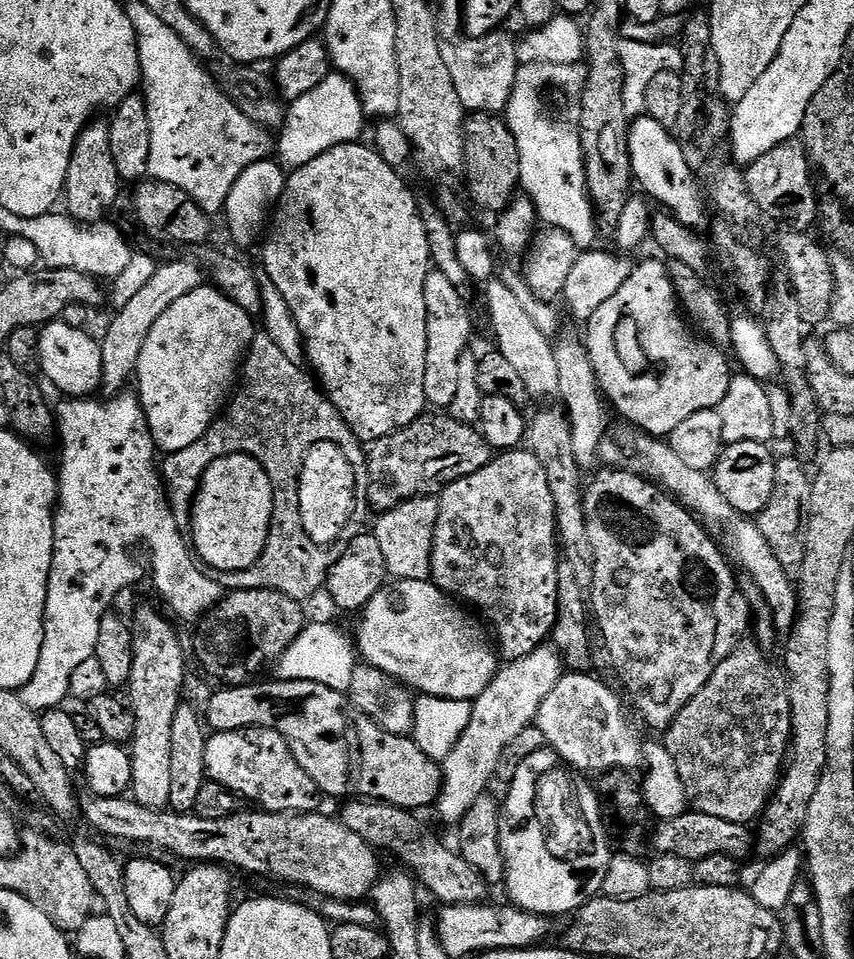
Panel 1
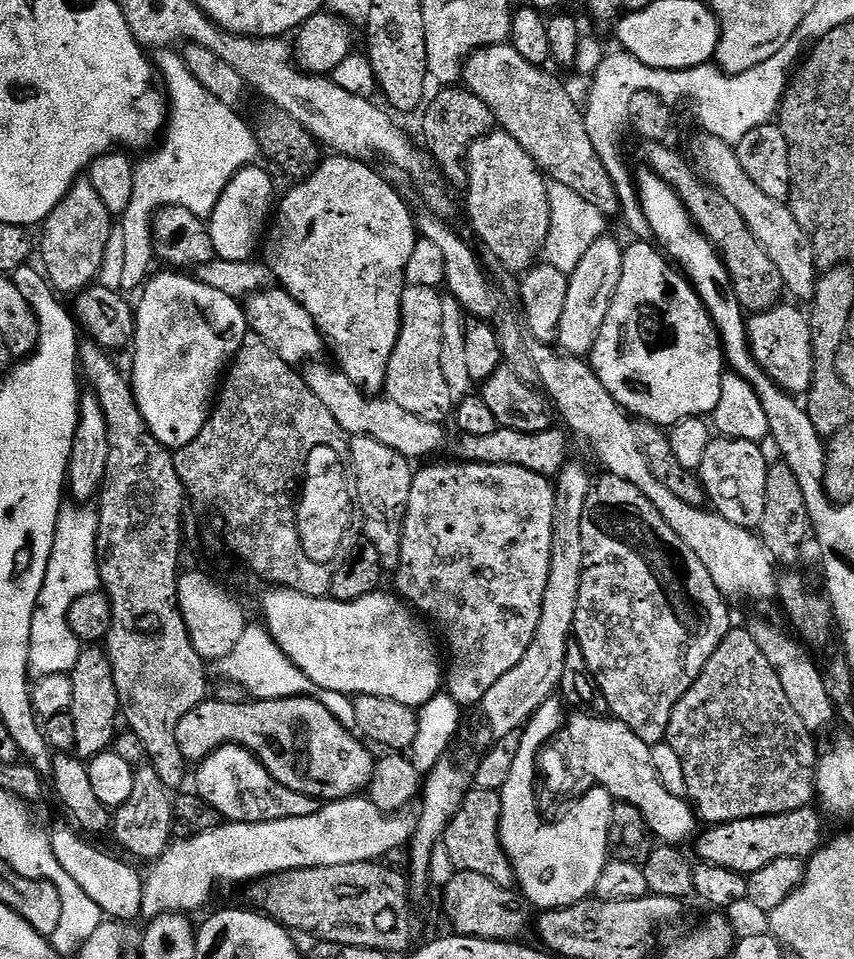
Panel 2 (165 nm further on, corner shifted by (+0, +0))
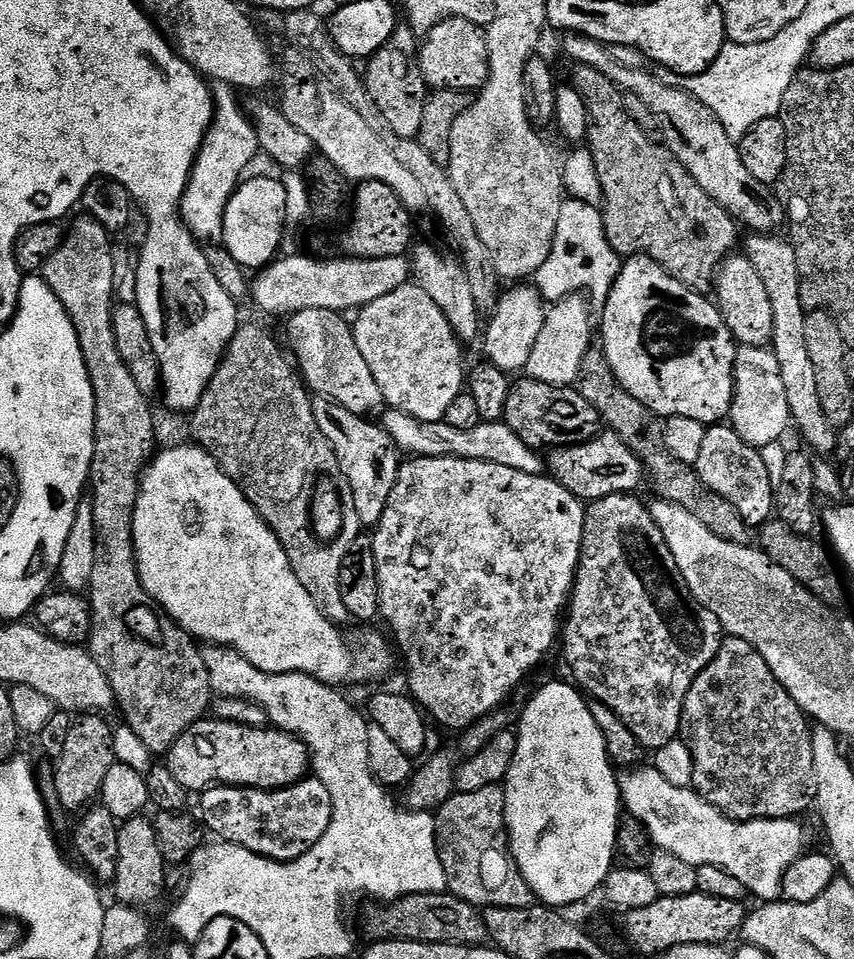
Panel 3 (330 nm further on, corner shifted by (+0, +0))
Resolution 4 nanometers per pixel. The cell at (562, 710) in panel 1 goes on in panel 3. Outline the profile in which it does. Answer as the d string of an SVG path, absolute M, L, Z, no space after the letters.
M655 766L644 767L619 773L620 799L627 815L644 823L657 849L677 855L696 868L714 866L728 871L742 882L748 893L757 896L757 901L781 899L780 886L786 870L809 847L808 832L799 819L737 822L723 816L691 787L671 785Z

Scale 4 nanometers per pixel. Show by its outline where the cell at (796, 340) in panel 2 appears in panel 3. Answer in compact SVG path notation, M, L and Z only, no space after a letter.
M744 254L727 256L714 276L714 303L737 345L747 348L767 347L774 334L774 313L765 283Z

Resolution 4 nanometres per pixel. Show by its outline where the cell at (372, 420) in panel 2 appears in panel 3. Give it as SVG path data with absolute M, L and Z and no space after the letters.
M391 408L385 412L383 418L380 418L381 428L390 434L397 449L403 453L415 457L456 457L470 461L490 461L495 465L521 470L526 474L537 476L543 473L544 462L540 454L522 442L516 436L516 432L502 420L497 422L481 421L473 429L459 430L444 421L419 421L406 413Z

